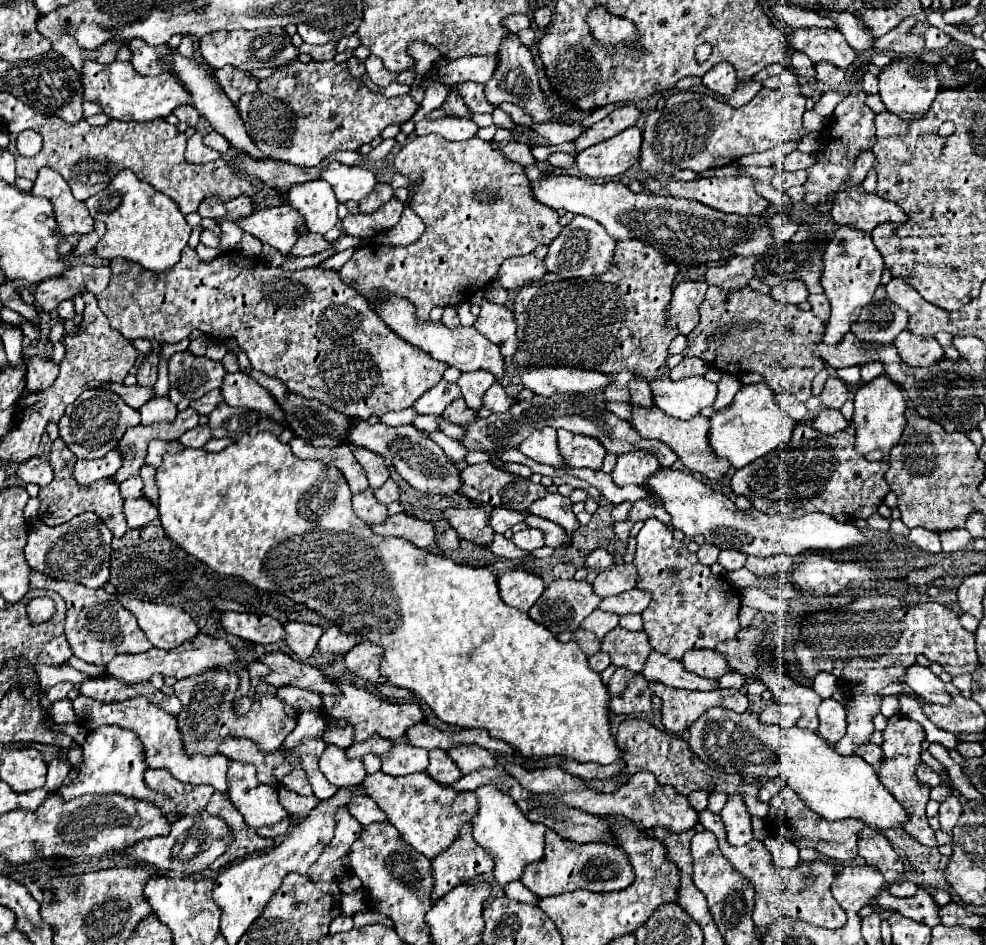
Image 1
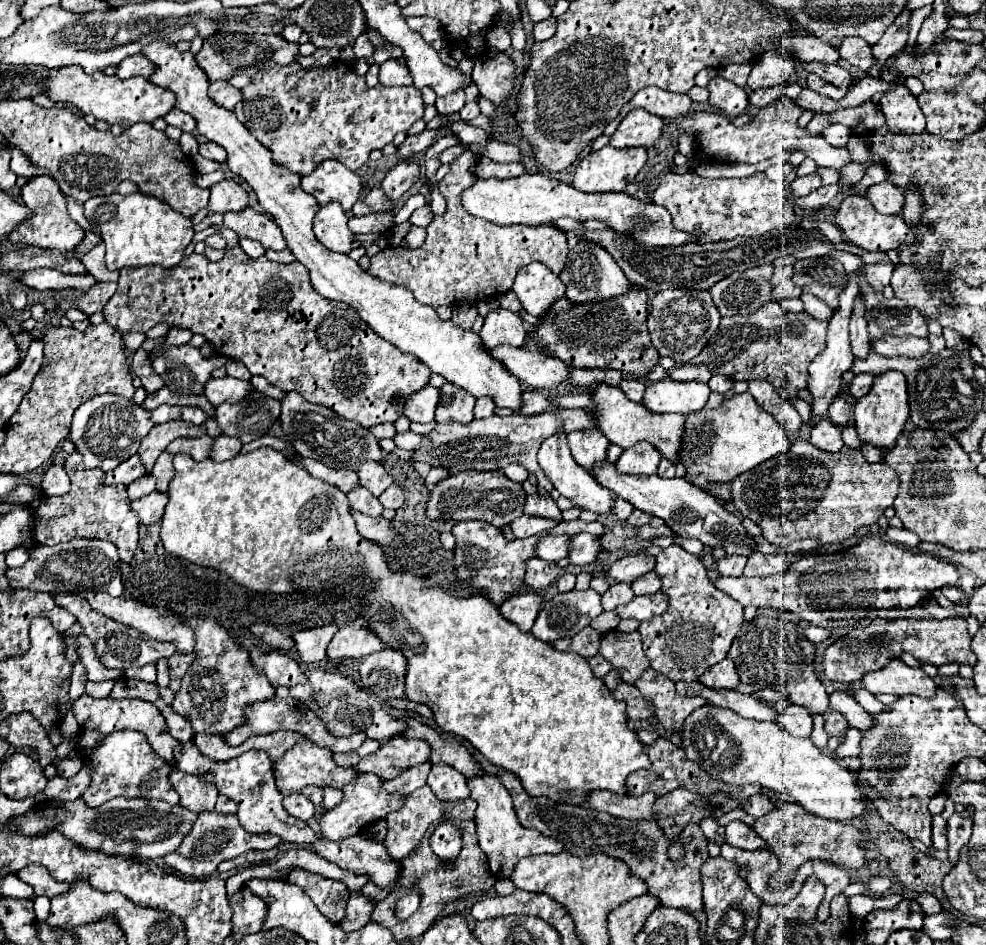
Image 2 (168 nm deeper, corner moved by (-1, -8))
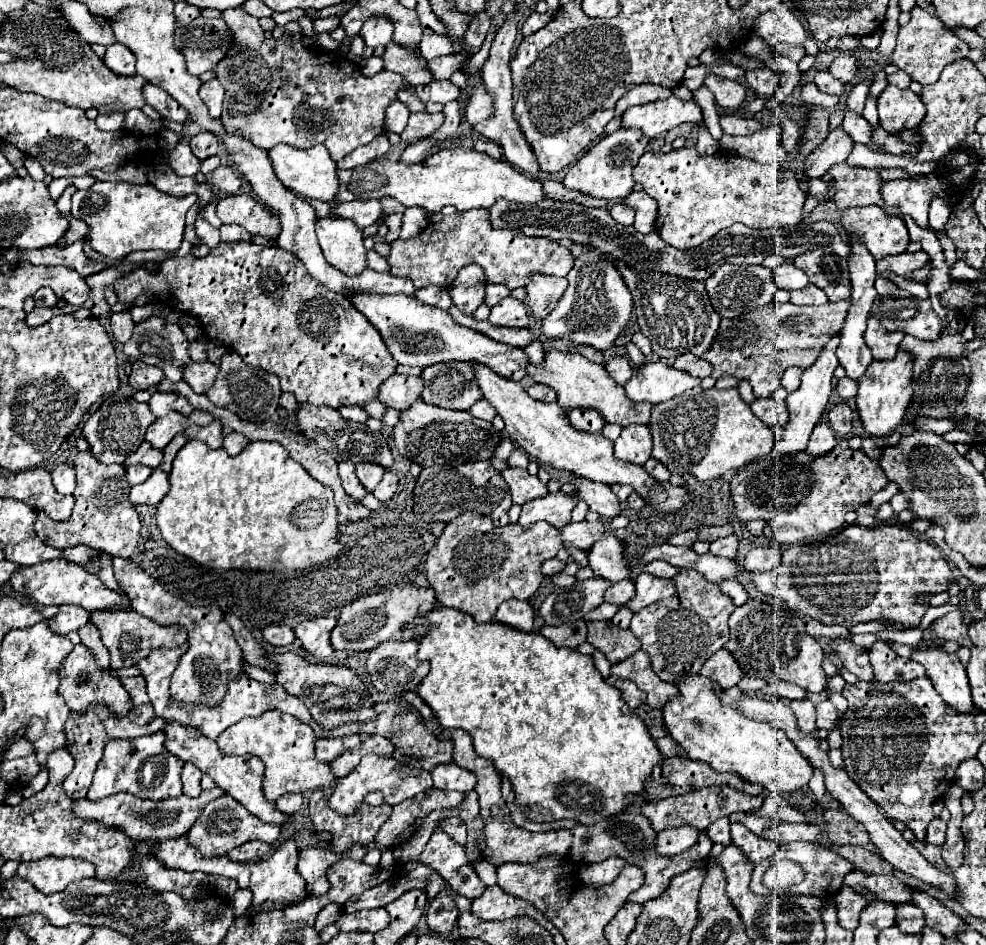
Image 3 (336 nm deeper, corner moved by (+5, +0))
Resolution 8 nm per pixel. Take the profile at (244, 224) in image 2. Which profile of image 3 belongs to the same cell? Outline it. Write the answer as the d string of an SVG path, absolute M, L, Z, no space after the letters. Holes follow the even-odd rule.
M227 195L217 201L215 209L223 223L241 225L251 235L277 237L281 231L279 217L251 195Z

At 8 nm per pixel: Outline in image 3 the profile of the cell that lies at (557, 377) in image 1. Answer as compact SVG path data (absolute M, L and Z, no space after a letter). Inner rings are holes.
M363 291L363 293L353 293L353 297L347 299L381 333L381 339L385 341L389 353L399 365L429 367L441 361L473 361L487 365L493 373L511 381L521 381L525 377L525 365L529 359L523 349L493 343L483 333L477 333L469 327L455 323L447 311L425 305L415 297L405 297L403 293L379 295Z

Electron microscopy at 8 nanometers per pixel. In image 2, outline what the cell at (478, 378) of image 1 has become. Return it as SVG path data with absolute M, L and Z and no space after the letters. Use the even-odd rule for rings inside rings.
M479 397L477 403L475 403L475 417L477 419L483 419L483 417L489 417L495 409L495 403L489 399L489 397Z

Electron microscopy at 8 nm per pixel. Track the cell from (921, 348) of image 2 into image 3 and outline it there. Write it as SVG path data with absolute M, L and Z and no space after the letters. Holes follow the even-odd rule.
M867 325L869 333L865 333L865 341L869 341L869 345L873 345L873 353L881 353L881 359L885 359L885 353L889 353L889 359L893 359L893 353L897 353L901 339L905 337L903 333L897 333L897 337L889 337L889 331L881 333L881 329L877 329L877 325Z

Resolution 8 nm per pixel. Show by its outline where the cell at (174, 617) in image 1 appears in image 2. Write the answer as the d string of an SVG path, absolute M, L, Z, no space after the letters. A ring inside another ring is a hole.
M87 591L83 593L83 597L89 601L89 605L103 613L105 617L111 617L119 623L125 623L141 633L147 633L151 639L155 641L169 641L175 645L175 651L181 653L181 655L187 655L187 653L193 653L195 649L195 637L193 637L193 629L189 625L185 625L179 615L171 615L171 613L159 613L155 609L149 609L149 605L143 605L135 599L123 599L123 597L111 597L107 593L99 593L99 591Z

